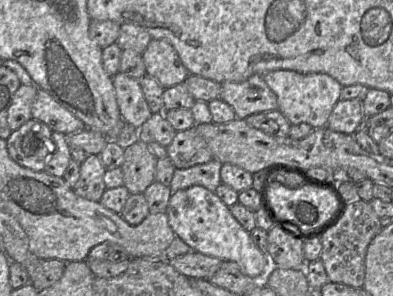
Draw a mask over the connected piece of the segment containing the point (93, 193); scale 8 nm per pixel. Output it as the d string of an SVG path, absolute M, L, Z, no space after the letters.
M89 155L80 165L80 177L74 189L75 193L90 201L100 201L106 190L105 171L100 156Z

